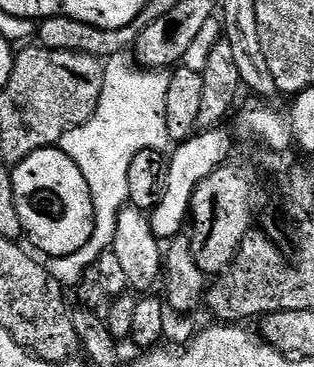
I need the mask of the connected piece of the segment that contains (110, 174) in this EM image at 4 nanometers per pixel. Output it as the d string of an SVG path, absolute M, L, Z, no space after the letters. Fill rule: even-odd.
M130 52L112 53L105 61L97 111L93 111L84 125L73 127L60 139L58 148L69 155L77 167L81 167L81 175L85 175L85 183L89 183L95 226L89 243L69 255L54 257L38 251L31 253L33 263L45 267L59 285L77 286L86 269L97 265L102 253L111 248L117 235L117 215L129 204L129 163L133 163L133 158L141 155L141 151L163 151L169 145L171 136L165 123L169 81L170 76L166 72L140 67Z

